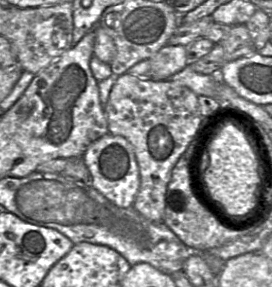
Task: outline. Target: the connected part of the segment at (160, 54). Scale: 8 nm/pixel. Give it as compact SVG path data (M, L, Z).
M167 44L147 60L150 60L151 78L168 80L187 65L186 47Z

